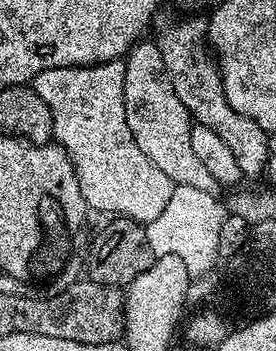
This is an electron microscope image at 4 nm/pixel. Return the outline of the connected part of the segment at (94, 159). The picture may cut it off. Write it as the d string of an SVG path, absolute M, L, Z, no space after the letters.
M113 59L107 63L93 63L91 67L44 69L44 73L33 79L32 86L48 109L52 109L54 139L72 161L87 208L91 212L107 211L110 217L135 219L145 225L164 213L164 205L168 205L168 197L172 197L176 184L140 153L140 145L136 145L136 137L132 137L132 129L128 129L128 117L124 113L125 68L122 59Z

